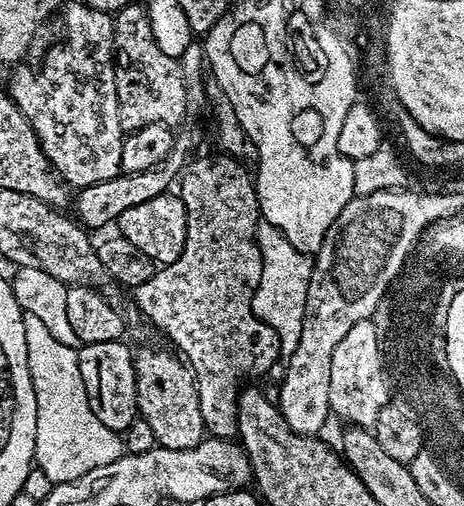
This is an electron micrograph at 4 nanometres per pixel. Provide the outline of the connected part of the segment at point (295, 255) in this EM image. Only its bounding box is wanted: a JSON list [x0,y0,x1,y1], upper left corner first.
[252,222,312,354]

